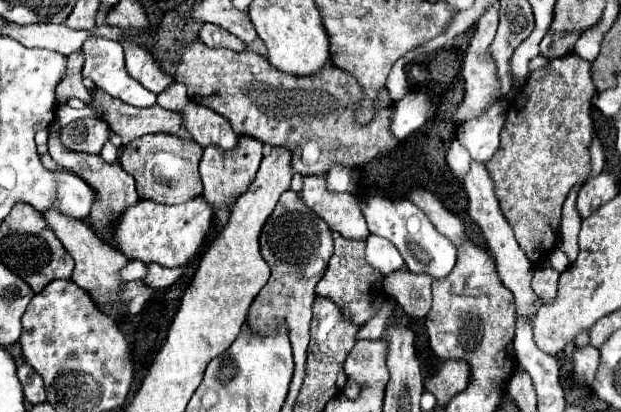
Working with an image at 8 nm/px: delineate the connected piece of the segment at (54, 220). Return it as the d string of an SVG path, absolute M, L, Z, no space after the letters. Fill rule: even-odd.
M50 208L46 212L42 212L42 218L46 220L46 224L54 230L56 238L62 242L62 246L68 250L68 254L74 258L76 266L74 266L74 272L72 272L72 280L88 290L88 294L92 296L92 300L96 302L96 306L102 310L102 306L106 306L106 302L110 302L112 298L118 298L118 288L120 284L124 284L120 278L118 278L118 270L122 270L126 264L128 264L128 258L118 252L118 250L112 250L110 244L104 244L90 226L86 226L82 220L74 220L66 214L62 214L60 210L56 208Z

